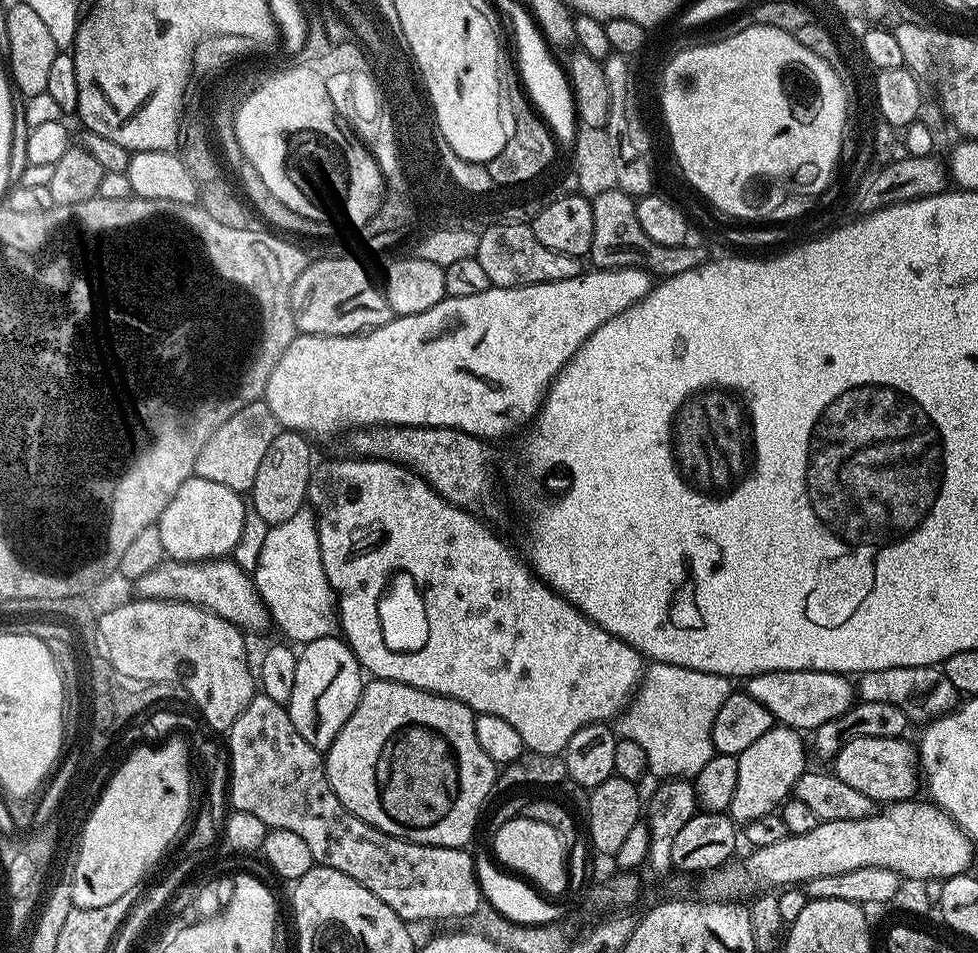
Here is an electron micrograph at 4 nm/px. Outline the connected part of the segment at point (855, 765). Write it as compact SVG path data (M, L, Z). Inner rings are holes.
M859 736L846 746L831 761L831 771L846 786L866 794L881 805L897 804L899 800L911 800L922 788L920 758L915 747L907 744L907 739L899 736Z

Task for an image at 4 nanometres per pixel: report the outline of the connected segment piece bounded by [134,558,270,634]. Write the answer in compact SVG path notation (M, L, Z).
M232 558L203 560L200 563L160 563L156 569L135 580L134 592L145 600L182 600L186 604L197 604L220 618L226 618L226 622L245 634L264 632L270 628L268 611L253 577Z

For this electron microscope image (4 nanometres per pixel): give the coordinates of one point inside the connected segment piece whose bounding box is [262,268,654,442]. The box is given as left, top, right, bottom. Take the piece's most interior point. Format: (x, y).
(483, 365)

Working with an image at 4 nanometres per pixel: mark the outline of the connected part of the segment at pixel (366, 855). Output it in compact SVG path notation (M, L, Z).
M262 694L253 696L246 710L238 714L238 718L228 729L226 739L226 756L230 761L231 807L235 811L262 818L269 830L294 830L294 834L299 834L306 841L312 859L319 867L333 868L354 878L359 884L366 886L366 890L370 890L374 898L382 898L382 902L386 902L386 906L390 906L390 910L394 910L394 914L398 914L398 918L405 922L464 920L482 907L473 853L468 853L464 848L415 844L391 836L346 810L346 806L338 802L338 794L334 794L330 786L321 749L310 746L310 742L306 742L306 738L302 738L302 734L294 730L294 722L290 722L290 714L285 705Z

